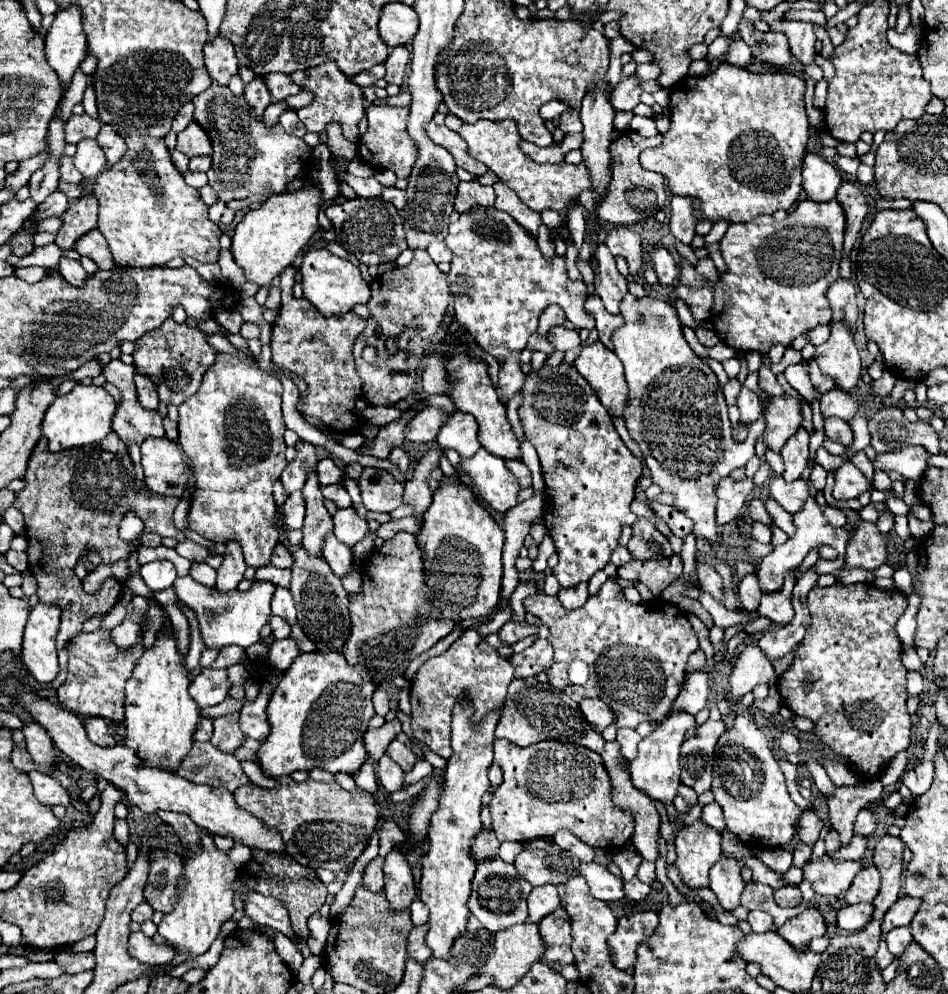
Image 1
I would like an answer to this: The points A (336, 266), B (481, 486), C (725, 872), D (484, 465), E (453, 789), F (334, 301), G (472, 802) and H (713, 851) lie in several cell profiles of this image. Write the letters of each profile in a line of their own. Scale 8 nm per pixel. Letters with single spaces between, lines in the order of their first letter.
A F
B D
C
E G
H

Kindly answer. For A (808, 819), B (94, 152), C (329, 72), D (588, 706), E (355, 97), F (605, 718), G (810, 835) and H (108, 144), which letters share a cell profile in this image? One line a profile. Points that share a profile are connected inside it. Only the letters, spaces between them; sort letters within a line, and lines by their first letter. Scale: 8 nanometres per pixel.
A G
B
C E
D F
H

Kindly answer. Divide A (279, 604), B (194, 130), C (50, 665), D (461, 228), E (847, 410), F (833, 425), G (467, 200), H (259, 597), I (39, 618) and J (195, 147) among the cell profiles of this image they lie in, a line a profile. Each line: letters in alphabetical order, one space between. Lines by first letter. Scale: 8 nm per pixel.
A
B J
C I
D
E
F
G
H

